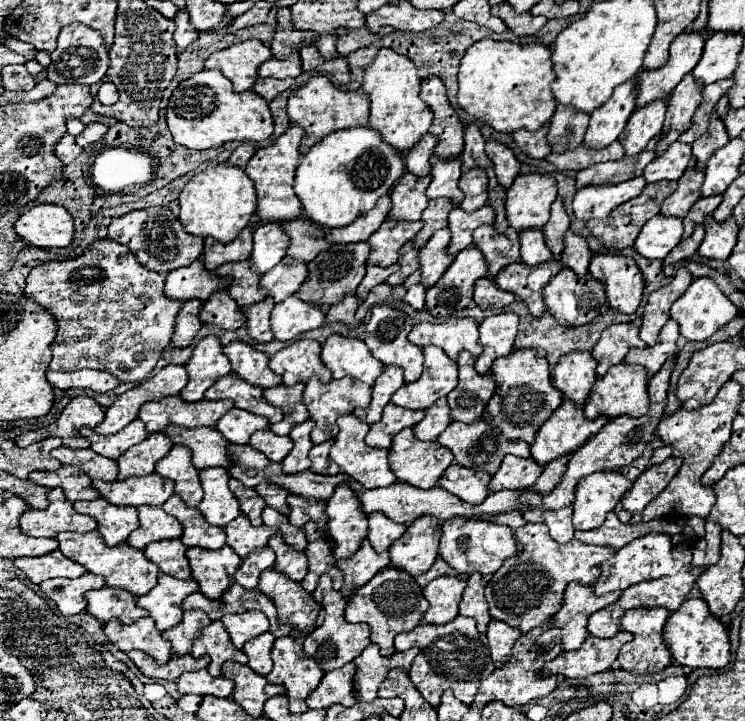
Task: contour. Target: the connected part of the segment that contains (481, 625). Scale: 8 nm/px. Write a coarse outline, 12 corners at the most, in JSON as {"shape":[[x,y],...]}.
{"shape":[[482,575],[468,577],[460,615],[476,619],[478,631],[490,623]]}

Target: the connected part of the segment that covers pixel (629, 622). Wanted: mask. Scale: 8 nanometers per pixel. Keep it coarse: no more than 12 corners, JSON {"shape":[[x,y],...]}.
{"shape":[[634,609],[622,629],[634,639],[618,653],[620,669],[646,675],[670,665],[662,641],[670,613]]}

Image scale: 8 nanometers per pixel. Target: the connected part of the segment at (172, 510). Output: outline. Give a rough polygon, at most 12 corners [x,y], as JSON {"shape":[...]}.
{"shape":[[172,495],[162,509],[182,523],[186,547],[218,549],[224,529]]}

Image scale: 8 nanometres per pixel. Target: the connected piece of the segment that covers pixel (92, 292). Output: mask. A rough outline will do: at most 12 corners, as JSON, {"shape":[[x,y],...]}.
{"shape":[[124,245],[48,261],[24,295],[52,371],[142,381],[182,301]]}

